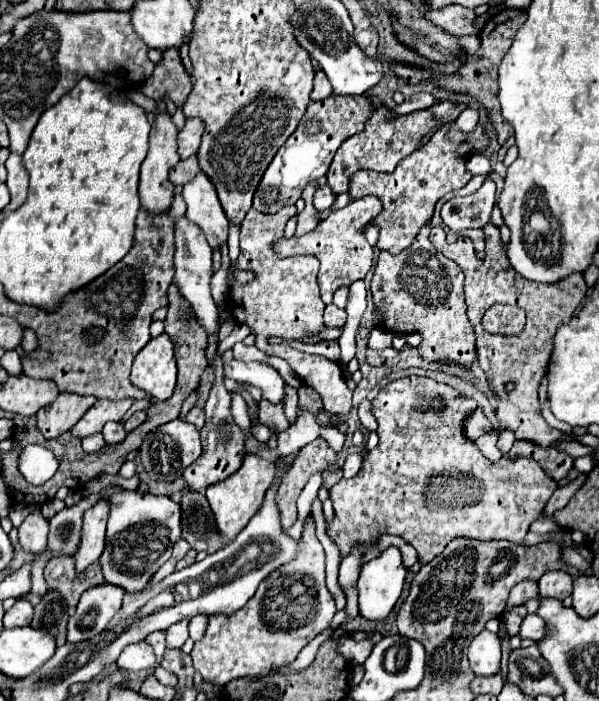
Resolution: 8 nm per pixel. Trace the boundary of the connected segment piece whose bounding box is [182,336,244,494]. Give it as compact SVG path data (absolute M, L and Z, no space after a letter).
M212 336L208 340L206 356L208 356L208 362L216 368L216 382L214 382L214 386L210 390L210 398L208 398L208 402L204 406L206 424L200 430L202 456L194 464L190 464L184 470L184 474L182 474L182 478L188 484L188 488L194 490L194 492L202 492L202 494L206 492L208 486L212 486L212 484L228 478L230 474L234 474L240 468L242 458L244 458L244 432L240 430L240 426L234 422L234 418L230 414L230 392L222 384L222 376L224 376L224 372L222 372L222 360L212 360L214 354L216 354L216 348L218 348L218 338Z

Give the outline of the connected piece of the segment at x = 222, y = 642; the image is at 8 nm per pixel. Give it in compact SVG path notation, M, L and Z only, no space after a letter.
M306 520L300 538L300 554L290 564L274 570L250 598L250 602L230 616L210 616L206 634L194 644L194 668L210 684L228 684L236 678L262 676L270 668L290 664L298 652L320 632L324 632L336 604L326 588L324 550L314 536L314 522Z

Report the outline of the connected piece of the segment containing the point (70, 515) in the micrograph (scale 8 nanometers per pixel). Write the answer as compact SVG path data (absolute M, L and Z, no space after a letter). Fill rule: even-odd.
M101 494L83 497L74 506L64 508L56 516L50 518L48 552L52 556L72 556L72 552L78 550L78 544L82 538L82 516L101 498ZM54 518L56 518L56 522L54 522Z

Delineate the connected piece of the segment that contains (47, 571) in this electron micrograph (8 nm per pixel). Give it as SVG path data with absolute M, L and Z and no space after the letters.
M74 558L62 562L48 562L44 568L44 578L48 582L48 588L58 590L68 602L68 606L76 606L80 594L92 584L104 582L102 568L98 568L98 562L90 564L90 568L86 568L84 572L76 572Z

